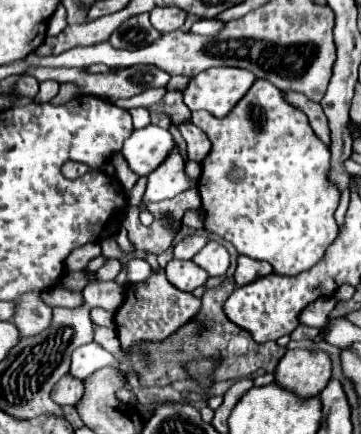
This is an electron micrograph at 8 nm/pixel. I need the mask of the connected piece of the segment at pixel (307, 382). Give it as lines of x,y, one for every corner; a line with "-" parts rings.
288,350
274,370
274,382
302,398
318,396
332,374
330,356
322,350

